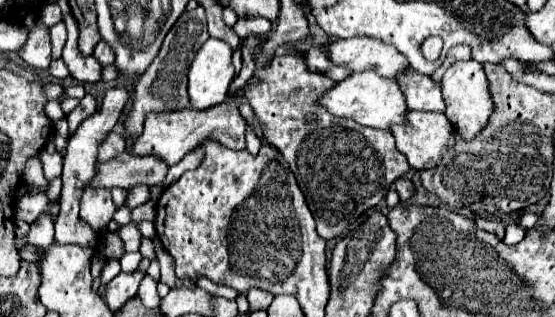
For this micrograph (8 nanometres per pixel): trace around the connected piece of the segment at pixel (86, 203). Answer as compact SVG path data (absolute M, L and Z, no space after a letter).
M88 186L84 190L84 196L80 198L80 218L82 222L90 224L96 234L108 228L108 222L112 220L116 210L118 206L112 202L110 190Z

